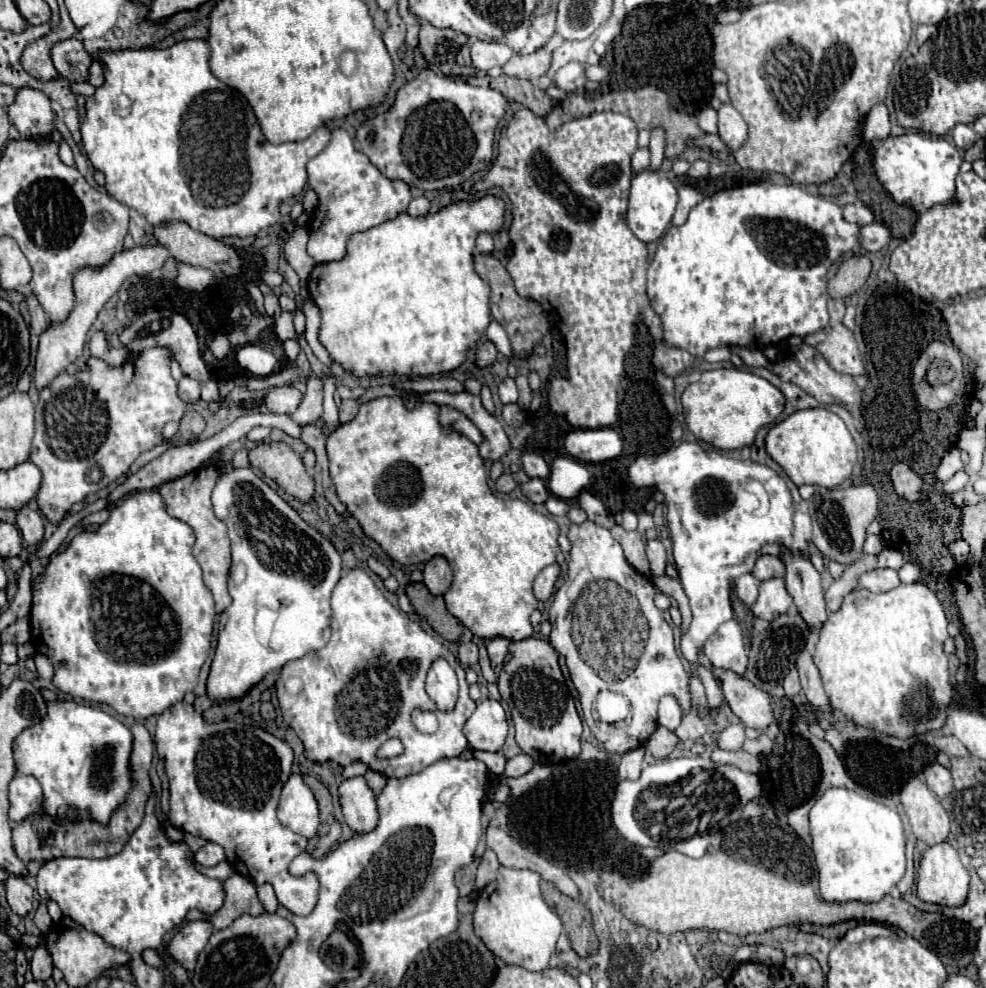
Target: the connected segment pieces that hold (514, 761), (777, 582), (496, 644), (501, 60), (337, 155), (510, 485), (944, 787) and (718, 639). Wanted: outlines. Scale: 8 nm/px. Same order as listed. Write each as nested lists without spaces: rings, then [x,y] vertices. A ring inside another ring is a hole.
[[[517,754],[517,756],[507,760],[505,770],[500,778],[502,780],[505,778],[518,778],[526,774],[533,766],[535,766],[535,762],[529,756],[525,758],[525,754]]]
[[[771,578],[761,582],[759,586],[759,598],[751,606],[753,614],[763,620],[775,620],[777,616],[785,614],[791,606],[791,596],[783,584],[783,578]]]
[[[493,638],[487,644],[487,652],[489,652],[489,658],[491,658],[493,666],[501,666],[505,662],[505,656],[509,652],[507,648],[509,648],[509,640],[507,638]]]
[[[477,40],[471,46],[471,58],[473,58],[473,66],[477,70],[489,72],[495,66],[503,66],[515,52],[499,42],[481,42]]]
[[[335,128],[327,148],[309,160],[307,174],[309,186],[317,192],[319,198],[317,208],[309,220],[307,242],[307,254],[317,264],[341,260],[345,256],[345,244],[351,234],[369,230],[385,220],[395,218],[407,210],[413,198],[409,186],[403,180],[389,180],[369,162],[363,152],[355,150],[351,136],[343,128]]]
[[[505,472],[505,474],[501,474],[501,476],[499,476],[499,480],[495,482],[495,486],[497,486],[497,490],[499,490],[499,492],[505,492],[505,494],[507,494],[507,492],[511,492],[517,484],[515,484],[513,476],[511,476],[509,472]]]
[[[937,762],[935,764],[929,764],[925,768],[923,776],[925,776],[927,786],[939,796],[939,800],[947,798],[953,792],[953,778],[951,778],[949,770],[943,768],[941,764],[937,764]]]
[[[735,620],[721,624],[715,634],[709,636],[705,644],[705,656],[709,658],[713,670],[731,670],[743,676],[747,668],[747,652],[743,642],[741,626]]]

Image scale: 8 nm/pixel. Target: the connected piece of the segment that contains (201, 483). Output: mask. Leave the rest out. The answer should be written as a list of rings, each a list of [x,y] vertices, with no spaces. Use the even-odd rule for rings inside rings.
[[[203,466],[183,478],[163,484],[159,488],[159,494],[163,496],[167,504],[167,512],[187,522],[195,530],[197,542],[193,546],[193,556],[203,570],[205,586],[209,588],[209,592],[215,598],[215,610],[217,614],[221,614],[231,604],[231,596],[227,592],[227,576],[229,576],[229,566],[231,566],[231,544],[227,536],[227,526],[213,514],[213,506],[211,506],[211,492],[217,484],[217,478],[219,478],[219,470],[215,466]]]

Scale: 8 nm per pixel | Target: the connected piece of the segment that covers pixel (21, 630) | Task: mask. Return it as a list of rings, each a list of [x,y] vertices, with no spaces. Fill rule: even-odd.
[[[27,614],[25,618],[15,620],[15,624],[11,624],[11,626],[5,630],[5,634],[7,634],[7,640],[9,640],[9,642],[15,642],[17,646],[29,642],[29,636],[31,636],[31,616]]]

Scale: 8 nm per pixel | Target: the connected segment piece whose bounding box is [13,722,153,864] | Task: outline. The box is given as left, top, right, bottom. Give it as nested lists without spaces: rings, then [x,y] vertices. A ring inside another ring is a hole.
[[[135,722],[131,726],[133,732],[133,754],[131,754],[131,770],[133,770],[133,790],[127,802],[111,816],[109,828],[103,828],[95,822],[61,822],[51,816],[29,816],[23,820],[21,828],[13,828],[13,848],[15,854],[27,864],[31,860],[47,862],[59,856],[83,856],[83,858],[107,858],[121,852],[123,844],[129,840],[131,832],[141,824],[145,802],[151,794],[149,766],[153,760],[153,740],[143,724]]]

